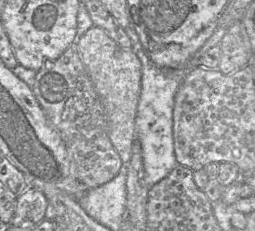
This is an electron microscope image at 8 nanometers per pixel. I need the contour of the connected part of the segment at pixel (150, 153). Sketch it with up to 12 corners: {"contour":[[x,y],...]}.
{"contour":[[212,36],[179,69],[156,66],[144,50],[135,139],[149,188],[178,165],[175,95],[188,72],[220,42]]}

